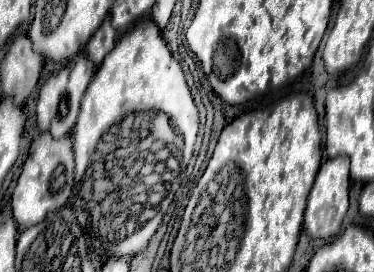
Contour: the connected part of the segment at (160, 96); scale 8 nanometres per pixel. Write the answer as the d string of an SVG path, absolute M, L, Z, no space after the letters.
M148 18L136 22L108 52L104 64L96 70L92 84L88 84L88 92L84 94L84 104L80 104L80 120L76 120L76 128L72 130L74 138L74 154L76 154L76 176L74 184L84 180L84 172L88 172L88 164L92 164L92 152L96 152L96 144L100 144L100 136L120 120L120 126L128 124L128 112L140 112L140 108L156 108L156 112L172 116L180 116L184 120L184 128L192 132L198 128L198 108L190 96L184 72L180 64L172 58L160 28Z

